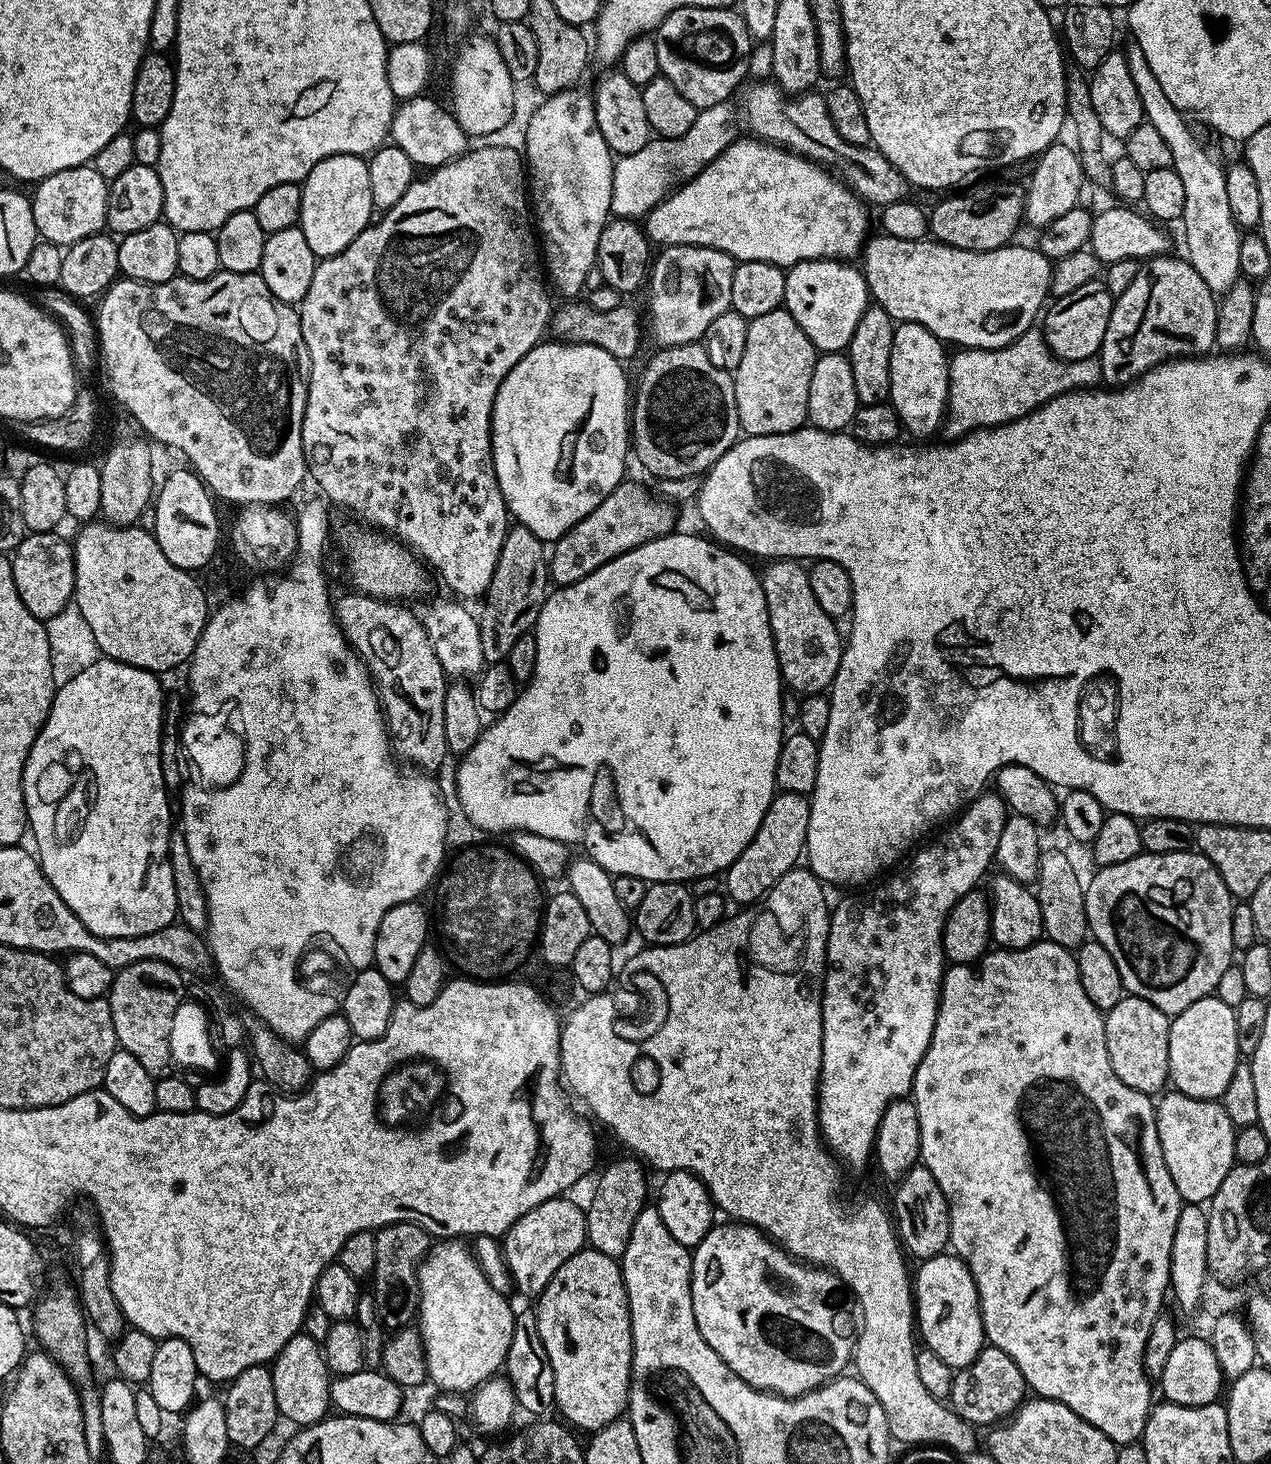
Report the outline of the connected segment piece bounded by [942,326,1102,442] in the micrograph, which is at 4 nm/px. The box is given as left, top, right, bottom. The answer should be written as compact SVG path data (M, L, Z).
M1036 326L1029 328L1004 348L966 348L957 353L948 361L948 407L942 425L943 439L948 442L960 440L979 428L993 428L1017 420L1062 394L1094 388L1101 383L1102 366L1096 356L1060 360L1044 341L1043 331Z

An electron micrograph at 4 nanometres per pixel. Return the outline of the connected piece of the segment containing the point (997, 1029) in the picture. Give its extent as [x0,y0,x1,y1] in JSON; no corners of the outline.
[910,938,1182,1446]

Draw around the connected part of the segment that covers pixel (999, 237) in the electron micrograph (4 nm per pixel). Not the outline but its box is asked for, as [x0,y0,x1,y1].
[930,184,1025,250]

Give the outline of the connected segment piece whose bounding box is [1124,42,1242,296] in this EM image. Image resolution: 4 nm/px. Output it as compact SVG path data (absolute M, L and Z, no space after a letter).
M1136 43L1125 47L1130 78L1137 87L1138 98L1142 101L1145 121L1166 141L1170 149L1172 167L1185 187L1185 205L1180 219L1186 242L1186 258L1194 266L1213 295L1226 293L1240 278L1241 229L1233 222L1230 202L1227 201L1226 180L1222 164L1218 164L1203 148L1201 142L1188 128L1185 115L1178 111L1170 98L1162 91L1161 83L1154 78L1154 72L1146 61L1142 48Z

